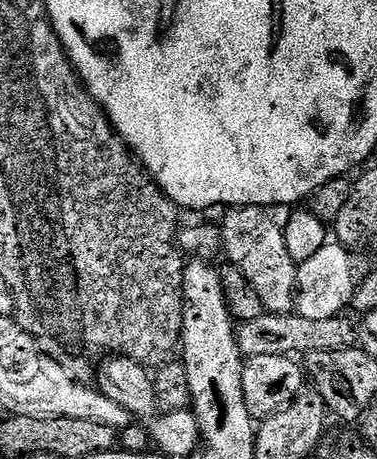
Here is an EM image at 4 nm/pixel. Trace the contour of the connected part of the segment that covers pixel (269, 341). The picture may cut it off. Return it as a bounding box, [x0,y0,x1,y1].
[235,313,356,358]

